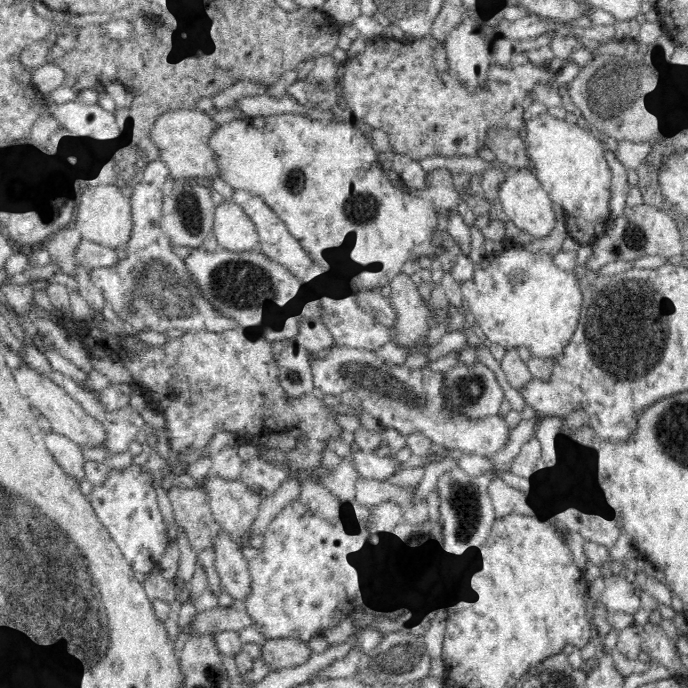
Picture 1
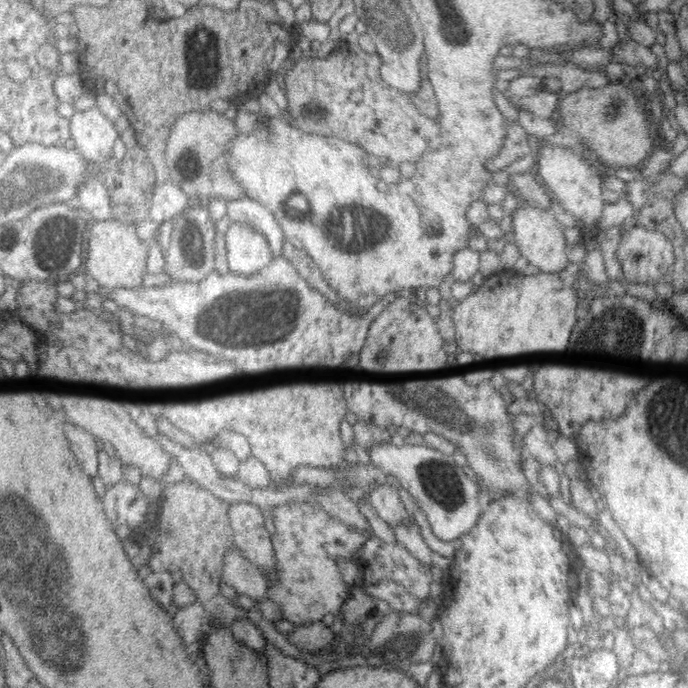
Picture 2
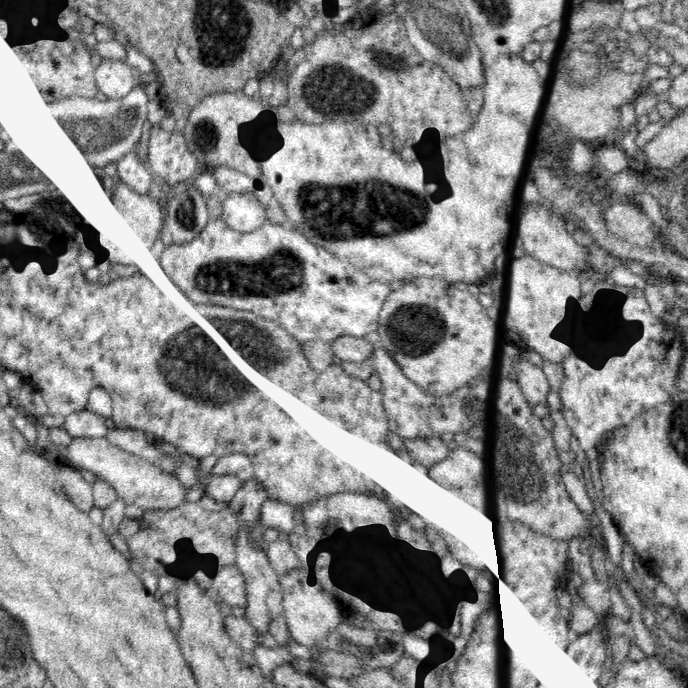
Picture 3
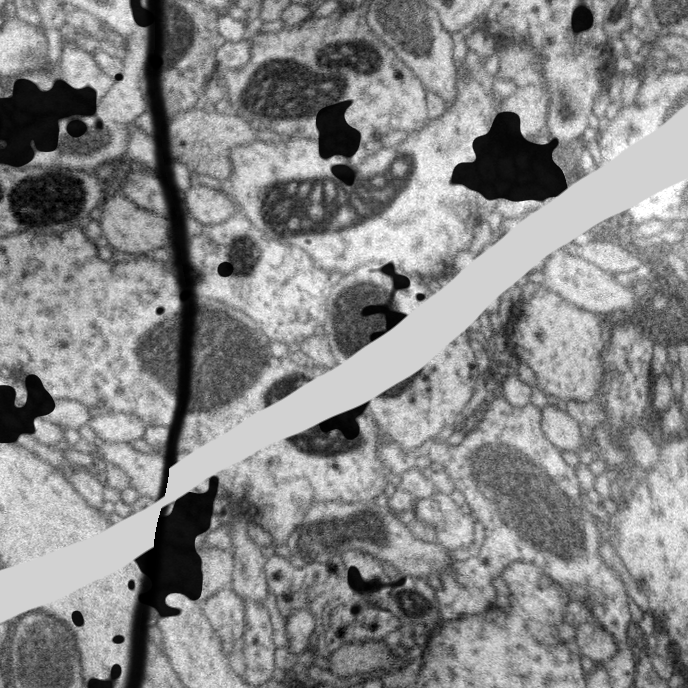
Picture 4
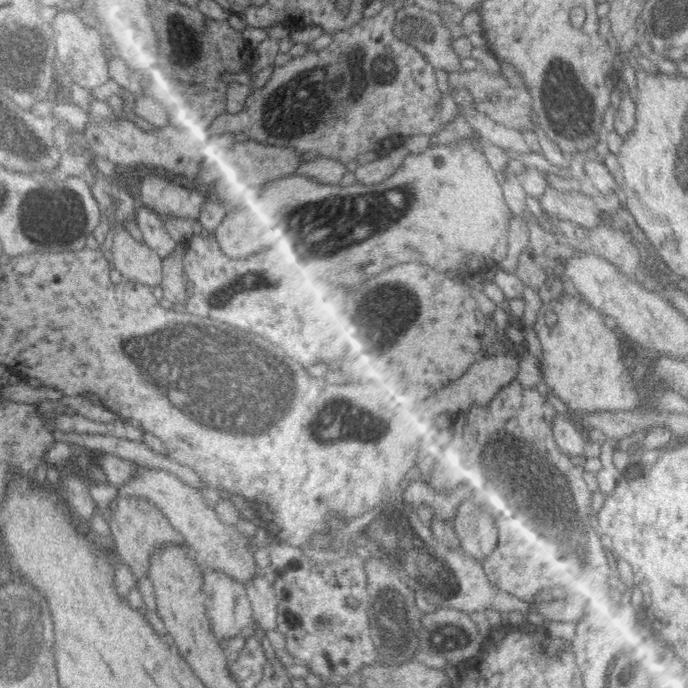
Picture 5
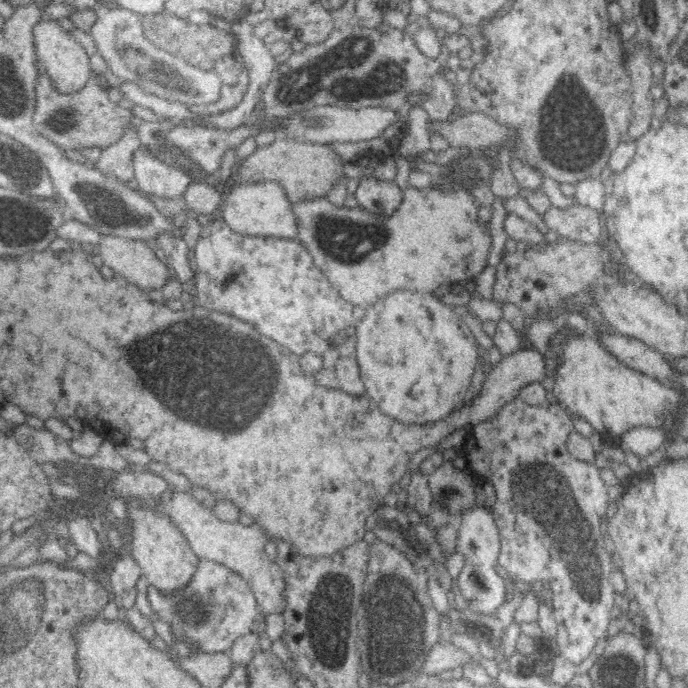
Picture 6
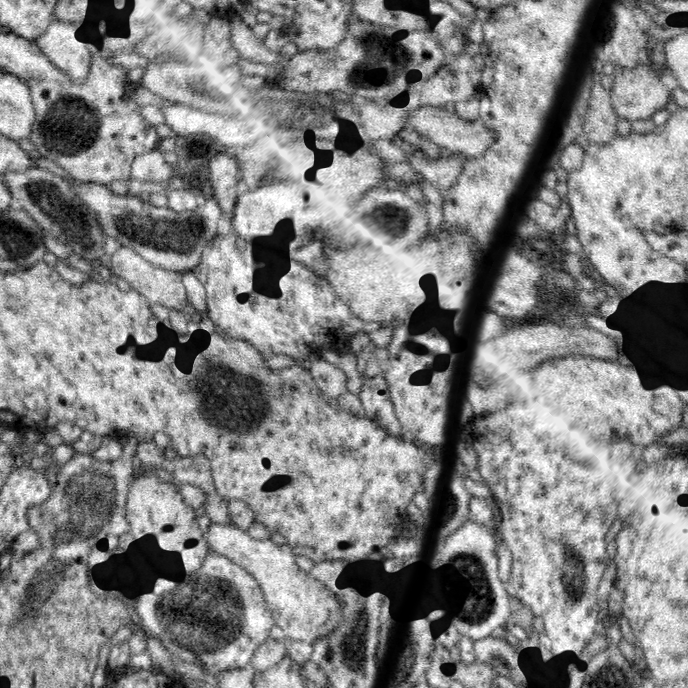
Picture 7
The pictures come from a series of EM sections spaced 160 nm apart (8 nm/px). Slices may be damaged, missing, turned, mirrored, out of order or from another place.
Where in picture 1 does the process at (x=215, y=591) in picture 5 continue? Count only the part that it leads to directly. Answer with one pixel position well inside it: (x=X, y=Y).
(x=232, y=569)

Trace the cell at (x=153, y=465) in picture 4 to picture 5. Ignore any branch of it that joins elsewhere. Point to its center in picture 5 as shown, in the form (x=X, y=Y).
(x=214, y=543)

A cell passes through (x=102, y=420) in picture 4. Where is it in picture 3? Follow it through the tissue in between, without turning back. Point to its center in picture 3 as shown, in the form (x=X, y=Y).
(x=135, y=442)

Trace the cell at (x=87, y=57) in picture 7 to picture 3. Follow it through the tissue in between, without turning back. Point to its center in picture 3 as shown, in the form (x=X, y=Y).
(x=115, y=79)

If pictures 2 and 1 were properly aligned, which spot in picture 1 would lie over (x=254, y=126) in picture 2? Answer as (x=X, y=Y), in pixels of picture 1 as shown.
(x=258, y=125)

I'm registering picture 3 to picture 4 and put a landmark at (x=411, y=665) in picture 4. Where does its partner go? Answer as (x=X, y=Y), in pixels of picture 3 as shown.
(x=444, y=687)

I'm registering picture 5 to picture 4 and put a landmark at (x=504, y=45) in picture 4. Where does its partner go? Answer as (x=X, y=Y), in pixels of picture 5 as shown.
(x=510, y=45)

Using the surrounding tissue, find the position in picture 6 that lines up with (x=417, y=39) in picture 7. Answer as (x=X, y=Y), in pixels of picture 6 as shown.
(x=400, y=48)

